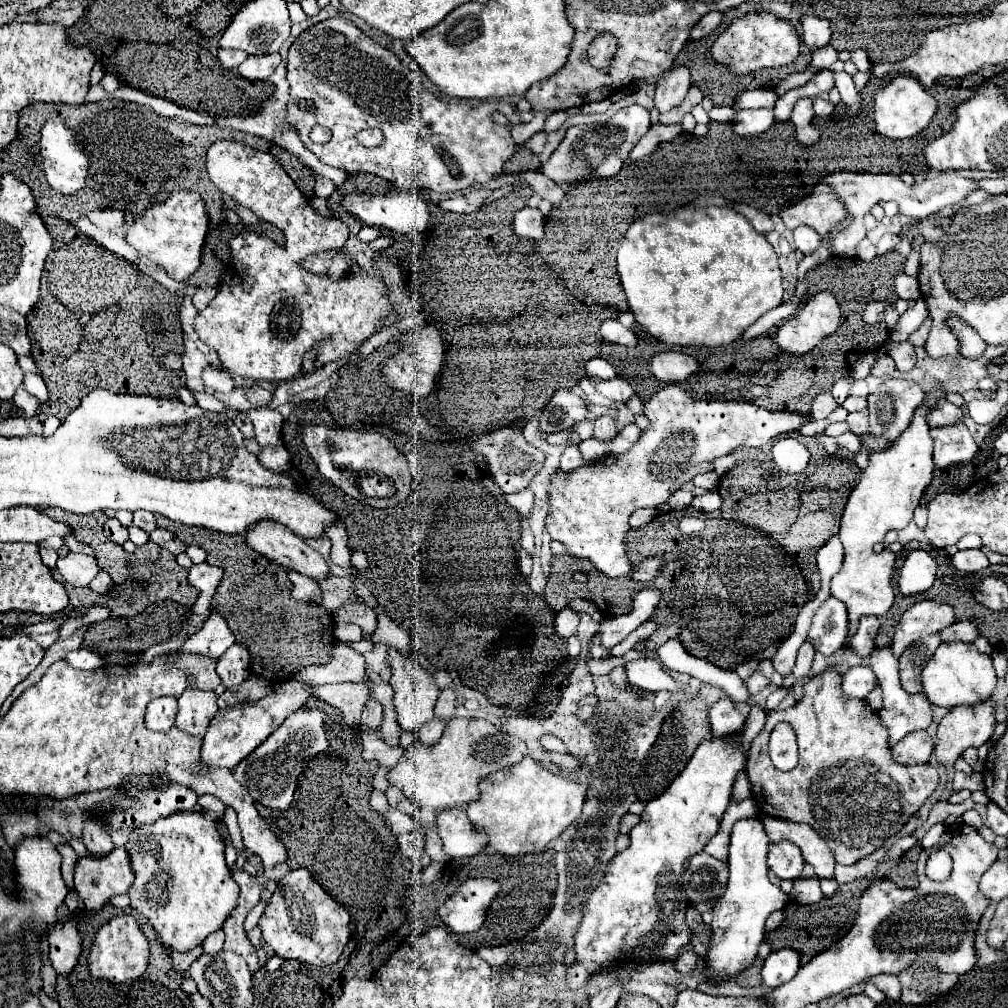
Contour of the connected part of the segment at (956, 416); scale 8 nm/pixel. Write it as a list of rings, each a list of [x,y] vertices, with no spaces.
[[[939,401],[939,405],[935,405],[935,409],[927,415],[927,423],[931,427],[947,427],[947,425],[957,425],[963,421],[963,409],[949,403],[949,401]]]

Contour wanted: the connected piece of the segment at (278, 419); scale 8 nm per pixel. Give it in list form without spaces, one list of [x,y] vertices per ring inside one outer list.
[[[251,409],[247,411],[255,425],[257,443],[261,447],[279,447],[281,445],[281,425],[283,417],[275,409]]]

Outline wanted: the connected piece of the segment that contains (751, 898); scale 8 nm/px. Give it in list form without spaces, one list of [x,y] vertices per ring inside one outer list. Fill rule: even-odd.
[[[747,819],[737,821],[731,831],[731,847],[729,847],[729,881],[723,897],[713,907],[713,937],[707,953],[705,975],[709,981],[721,983],[731,975],[737,975],[757,957],[757,949],[765,937],[765,921],[773,911],[781,911],[789,901],[789,895],[775,887],[767,873],[767,851],[769,839],[763,831],[761,821]]]

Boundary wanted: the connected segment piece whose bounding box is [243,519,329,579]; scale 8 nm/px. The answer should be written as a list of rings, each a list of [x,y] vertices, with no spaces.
[[[261,519],[261,521],[257,521],[255,525],[251,525],[251,527],[243,533],[243,537],[245,537],[245,543],[247,543],[253,551],[257,551],[257,553],[261,553],[263,557],[273,559],[273,561],[277,561],[277,563],[281,563],[281,565],[285,565],[285,567],[293,567],[293,569],[299,571],[301,575],[307,575],[307,577],[311,577],[311,579],[321,579],[321,577],[329,575],[329,567],[327,567],[327,563],[323,561],[323,557],[321,557],[317,551],[313,551],[313,549],[311,549],[301,537],[297,537],[291,529],[287,529],[285,525],[281,525],[279,521]]]

